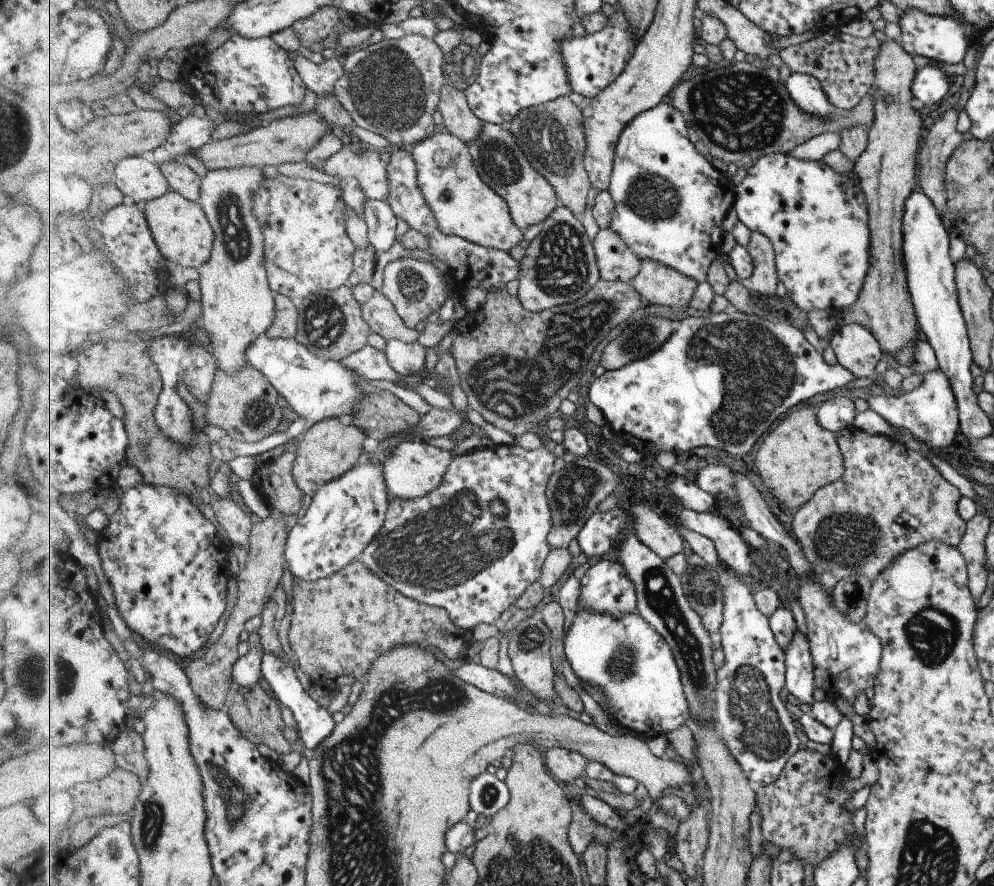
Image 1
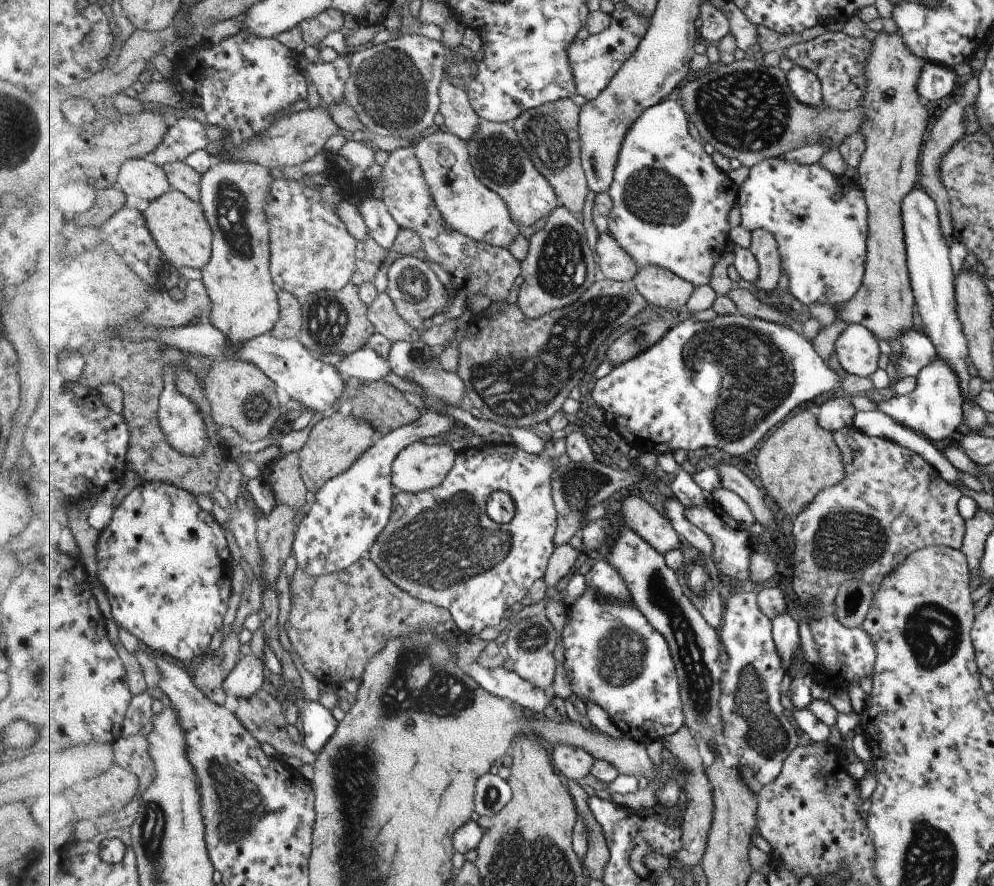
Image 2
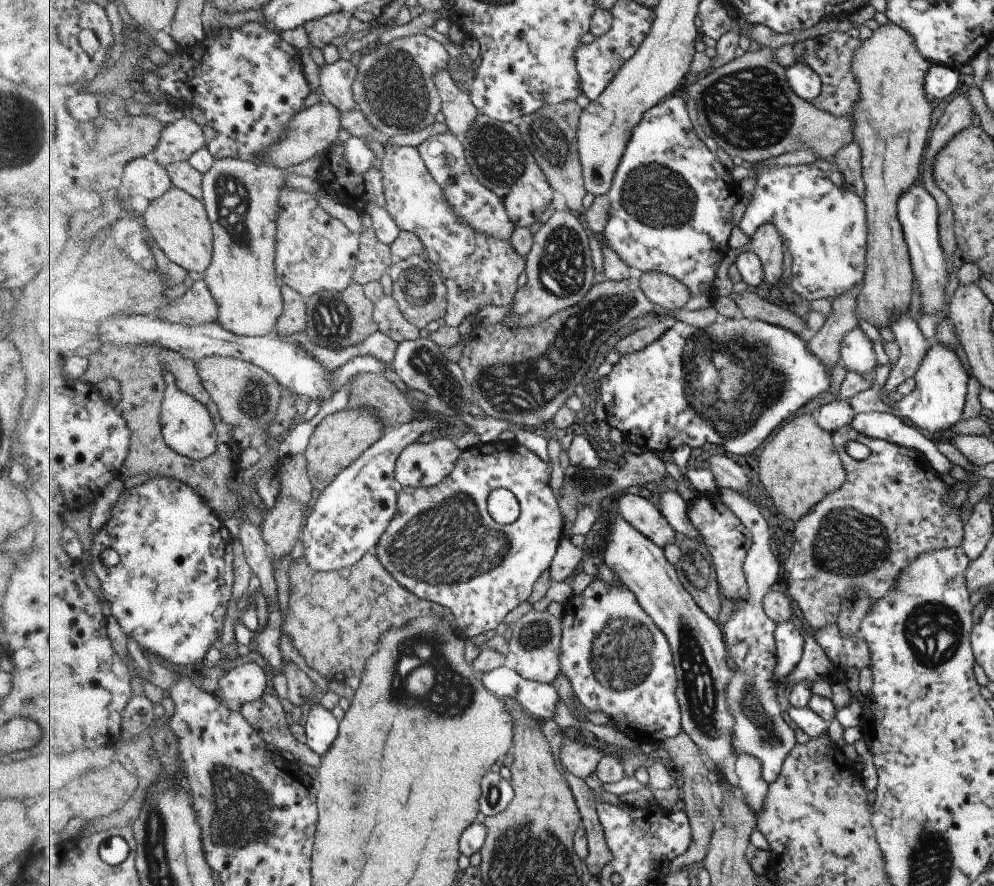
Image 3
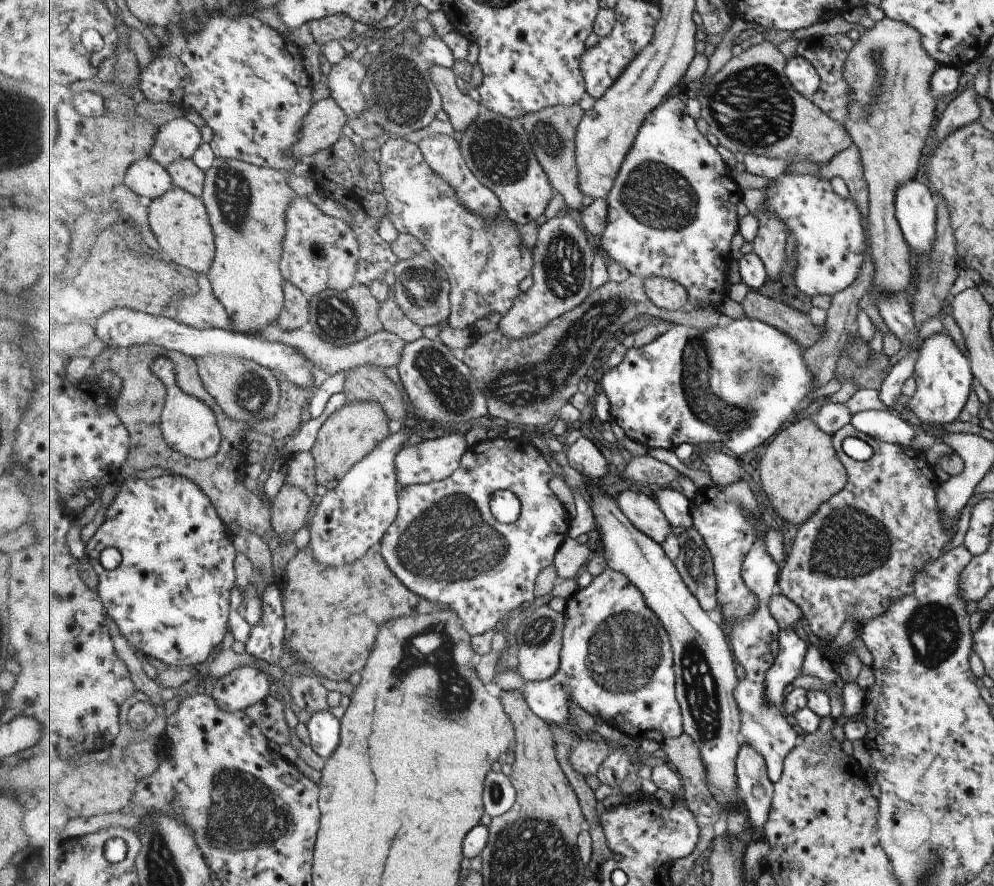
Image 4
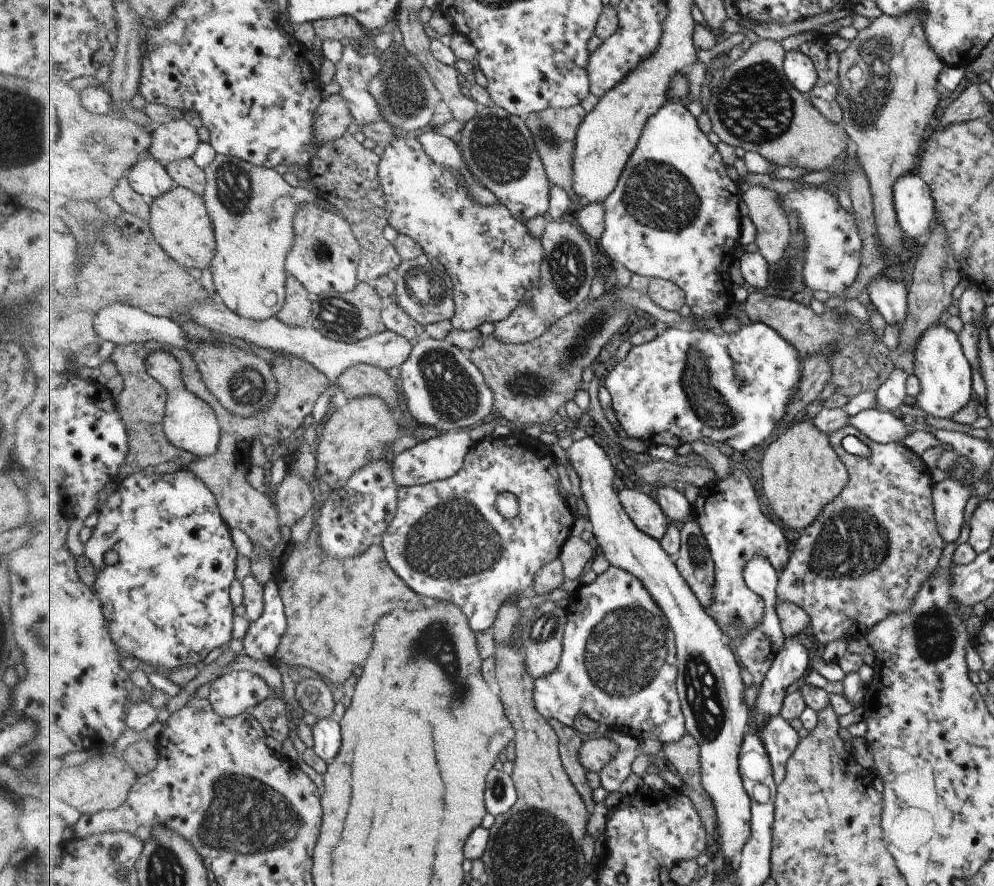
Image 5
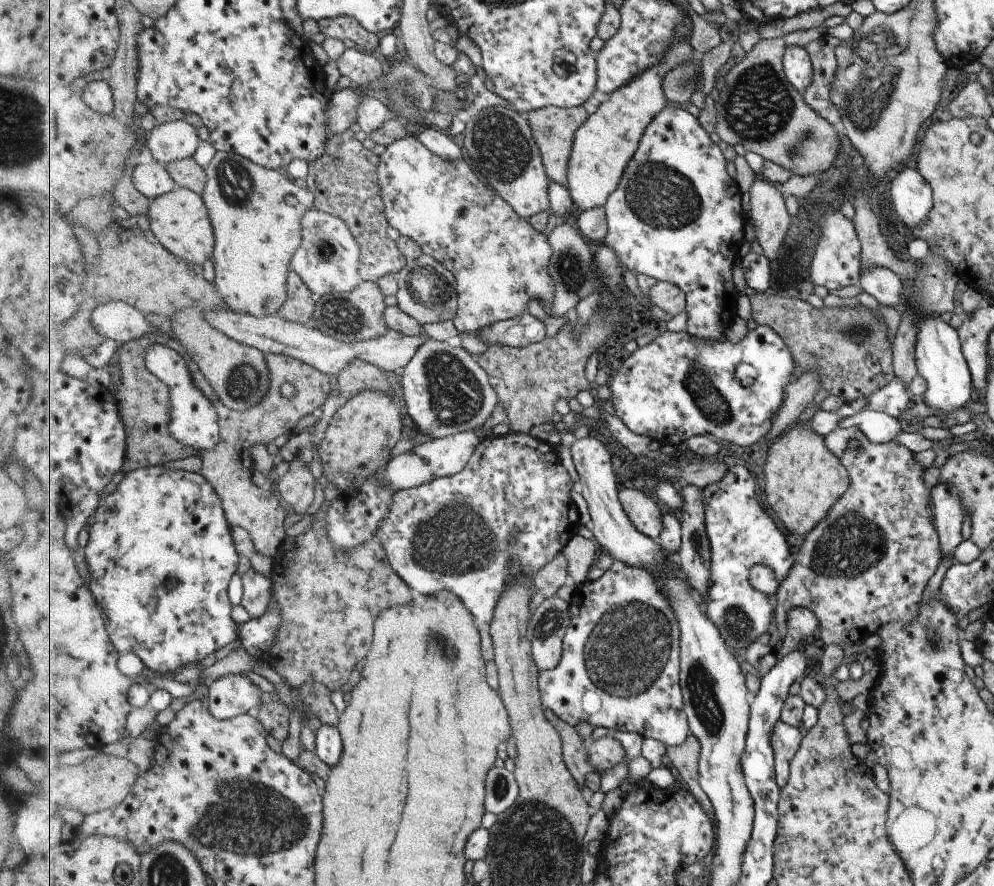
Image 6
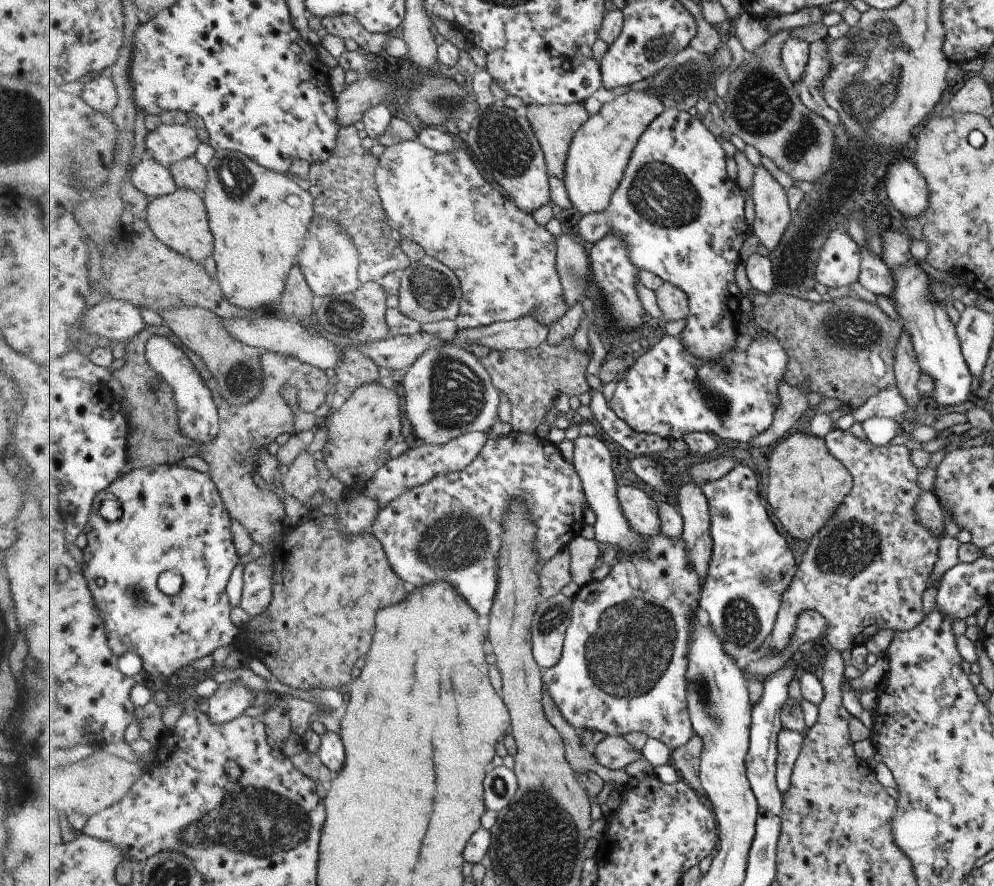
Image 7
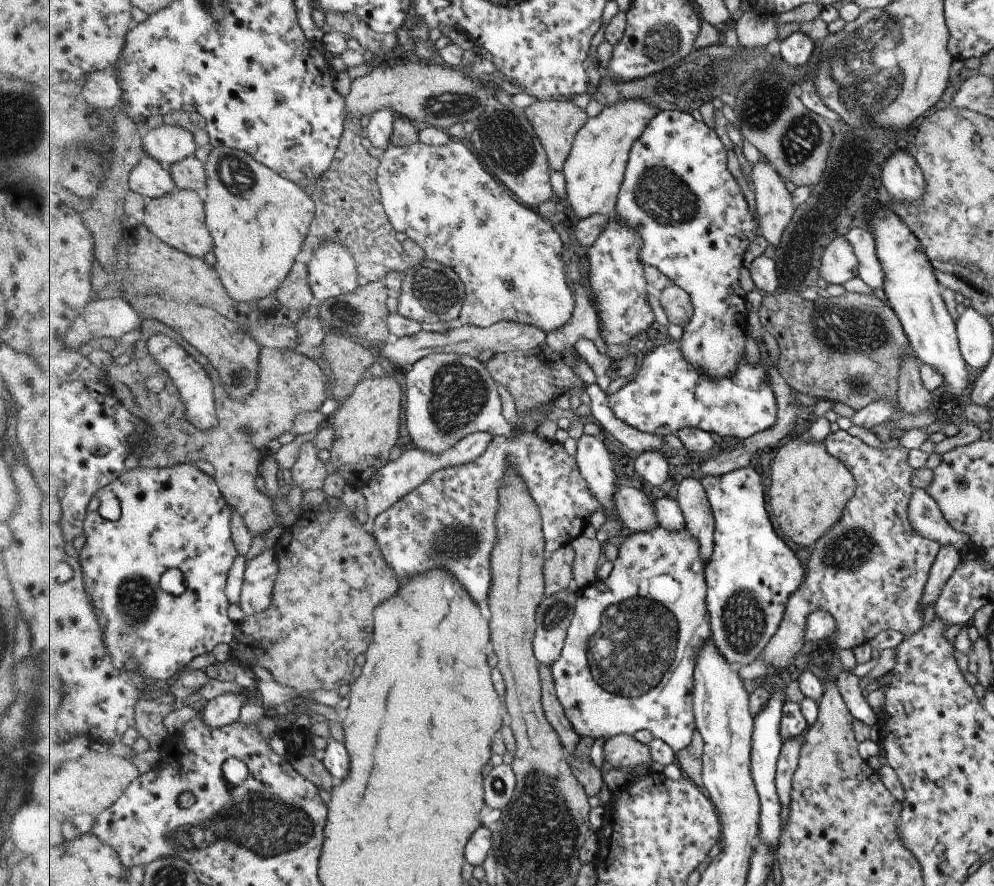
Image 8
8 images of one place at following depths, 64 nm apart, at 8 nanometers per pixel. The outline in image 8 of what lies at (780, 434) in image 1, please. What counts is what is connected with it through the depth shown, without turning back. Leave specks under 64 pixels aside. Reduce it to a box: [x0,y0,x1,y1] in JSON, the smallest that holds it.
[768,438,854,546]

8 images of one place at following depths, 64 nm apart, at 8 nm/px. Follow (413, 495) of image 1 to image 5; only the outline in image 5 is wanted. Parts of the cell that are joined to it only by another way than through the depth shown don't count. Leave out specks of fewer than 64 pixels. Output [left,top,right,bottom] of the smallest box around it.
[391,430,475,487]

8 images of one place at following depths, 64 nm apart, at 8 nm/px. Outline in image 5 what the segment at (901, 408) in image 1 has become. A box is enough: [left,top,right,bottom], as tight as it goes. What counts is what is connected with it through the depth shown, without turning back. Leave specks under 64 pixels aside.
[913,322,973,419]

